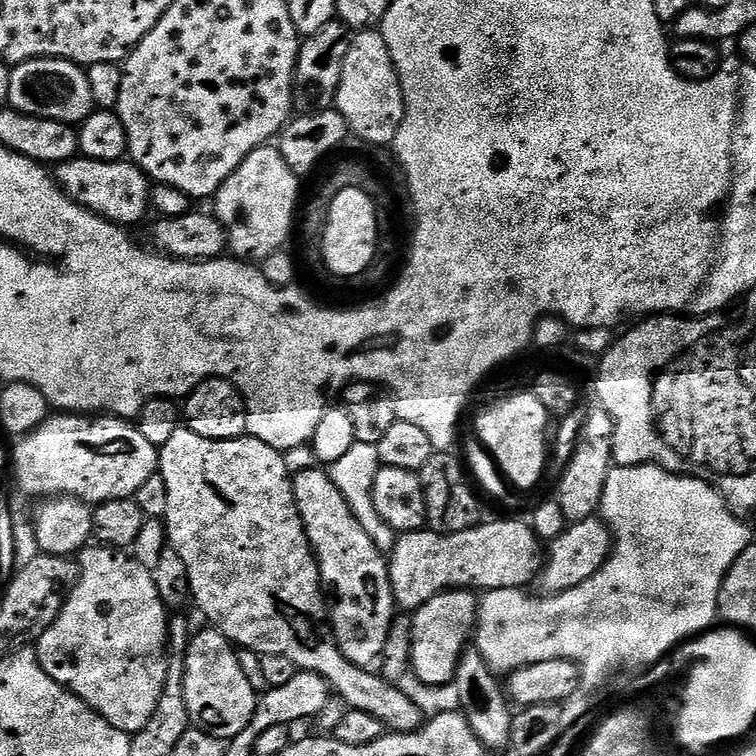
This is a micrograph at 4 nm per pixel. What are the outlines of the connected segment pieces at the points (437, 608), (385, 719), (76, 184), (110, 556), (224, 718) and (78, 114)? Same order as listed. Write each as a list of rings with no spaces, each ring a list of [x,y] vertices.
[[[451,589],[444,591],[423,605],[412,619],[410,639],[410,661],[413,675],[418,676],[421,685],[428,688],[442,688],[451,685],[456,676],[458,663],[463,653],[461,645],[449,644],[457,640],[454,632],[446,632],[462,626],[474,626],[477,623],[479,595],[471,589]]]
[[[316,642],[316,652],[324,656],[324,673],[321,677],[331,685],[331,689],[347,703],[351,710],[362,711],[380,721],[395,733],[415,732],[421,728],[424,722],[424,713],[408,698],[406,690],[399,685],[390,684],[381,675],[373,677],[365,676],[359,672],[356,664],[351,664],[343,656],[338,646]]]
[[[77,155],[74,160],[55,165],[54,179],[73,200],[122,226],[129,226],[135,220],[142,219],[148,204],[150,208],[150,177],[128,158],[94,160],[89,156]]]
[[[95,530],[89,538],[81,541],[77,549],[54,557],[54,562],[66,569],[65,596],[61,602],[59,599],[54,619],[47,625],[49,628],[45,630],[44,637],[34,644],[37,662],[59,688],[65,688],[86,702],[86,706],[90,706],[99,718],[133,738],[153,721],[166,691],[170,612],[160,600],[154,573],[142,566],[133,545]]]
[[[208,626],[204,633],[195,633],[191,637],[189,650],[184,656],[183,693],[189,721],[223,742],[234,738],[251,723],[259,702],[258,691],[248,673],[249,661],[245,653],[229,632]]]
[[[41,54],[11,65],[7,103],[28,116],[65,122],[79,122],[94,108],[87,71],[77,61],[59,54]]]

